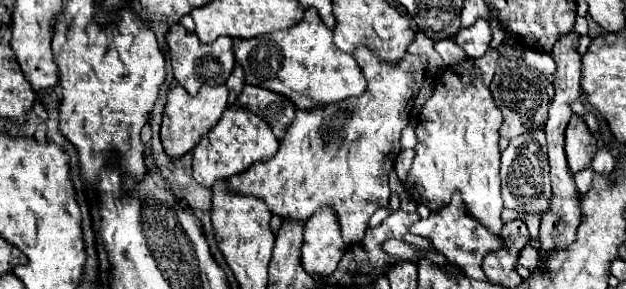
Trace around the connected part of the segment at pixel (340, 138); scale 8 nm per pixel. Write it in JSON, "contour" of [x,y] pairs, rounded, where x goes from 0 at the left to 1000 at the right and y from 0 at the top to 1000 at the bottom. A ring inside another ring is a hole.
{"contour":[[[570,166],[564,194],[586,277],[580,332],[503,381],[474,381],[442,533],[363,623],[366,657],[417,685],[430,734],[452,761],[490,768],[513,713],[532,720],[554,851],[577,837],[596,734],[621,706],[618,616],[628,581],[628,526],[634,540],[641,519],[637,478],[653,429],[653,374],[679,277],[673,208],[660,187],[634,221],[612,215],[586,166]],[[526,408],[554,408],[551,450],[522,457]]]}

